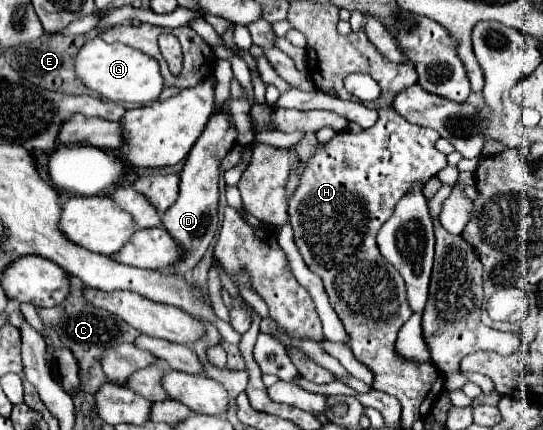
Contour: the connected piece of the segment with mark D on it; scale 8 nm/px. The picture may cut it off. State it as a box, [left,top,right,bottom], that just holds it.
[161,104,237,274]

